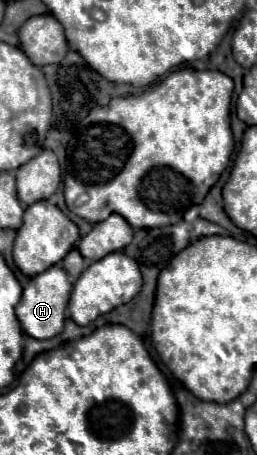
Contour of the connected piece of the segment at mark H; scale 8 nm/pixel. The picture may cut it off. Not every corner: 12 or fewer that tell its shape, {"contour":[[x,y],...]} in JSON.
{"contour":[[60,265],[32,277],[16,305],[24,333],[62,333],[72,283]]}

